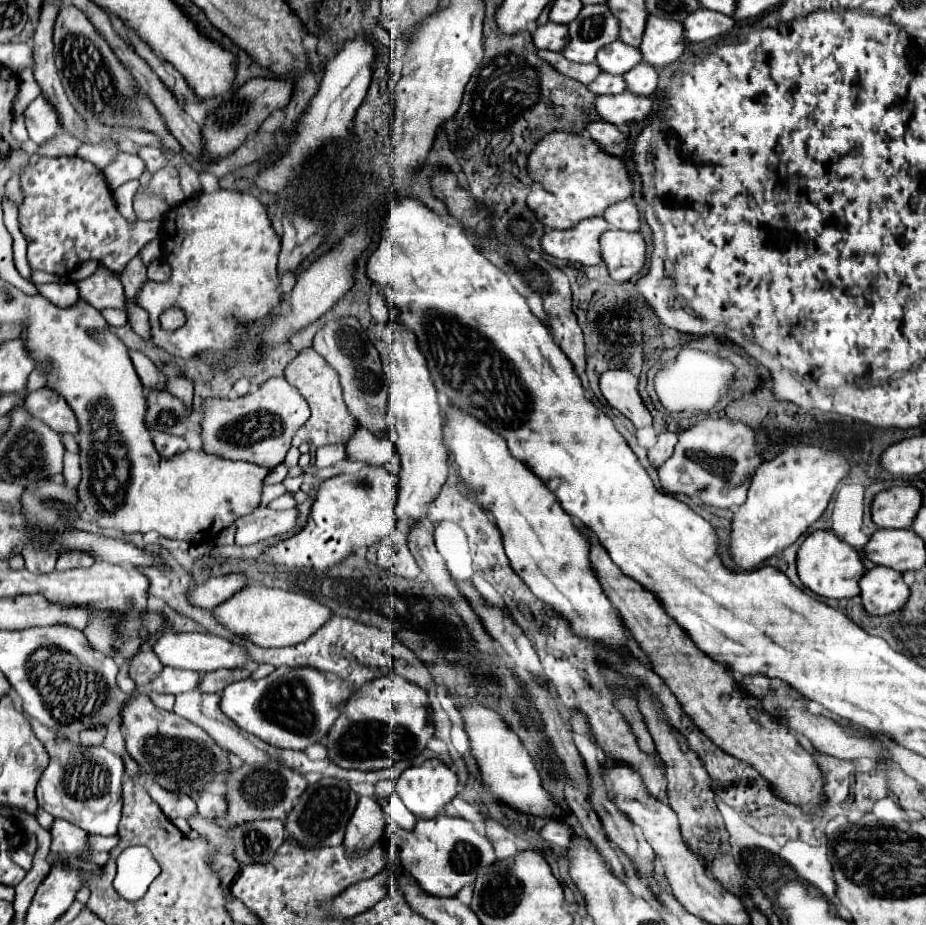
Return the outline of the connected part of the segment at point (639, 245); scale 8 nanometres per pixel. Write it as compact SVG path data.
M606 230L600 238L600 256L608 268L608 276L616 282L626 282L634 274L640 272L646 260L646 244L638 232L622 232L622 230Z

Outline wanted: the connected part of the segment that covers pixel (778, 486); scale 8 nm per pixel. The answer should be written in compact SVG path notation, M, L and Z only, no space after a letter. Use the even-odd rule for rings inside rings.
M802 444L788 446L774 460L762 462L750 480L746 502L734 512L728 540L734 564L740 570L754 570L794 544L822 516L834 488L848 470L850 464L838 452Z

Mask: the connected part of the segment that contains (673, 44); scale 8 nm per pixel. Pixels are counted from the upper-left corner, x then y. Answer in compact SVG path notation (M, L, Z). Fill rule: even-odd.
M648 16L640 44L640 54L644 62L654 68L664 68L682 56L684 46L686 38L680 22Z

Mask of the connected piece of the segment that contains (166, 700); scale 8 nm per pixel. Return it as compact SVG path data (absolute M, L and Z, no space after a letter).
M146 692L146 694L152 698L152 702L158 702L158 708L162 708L162 710L172 710L174 708L174 696L154 694L154 692Z

